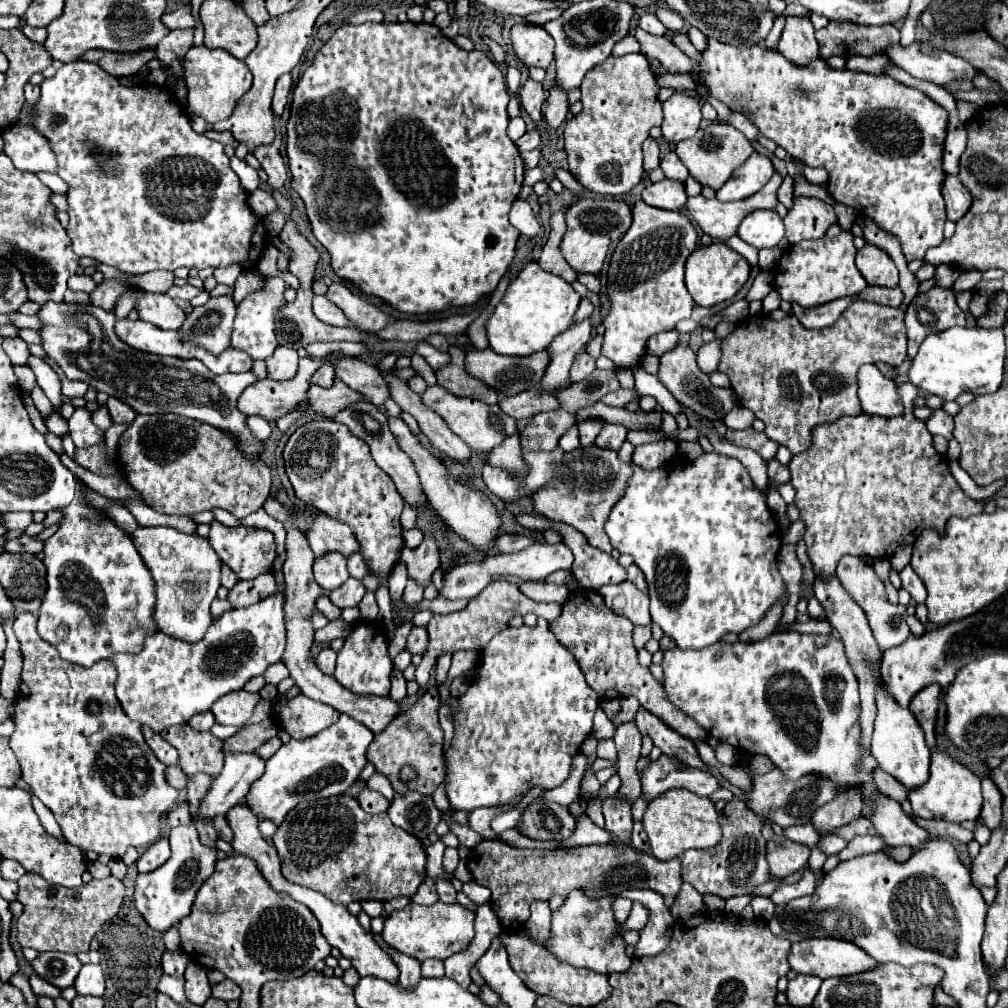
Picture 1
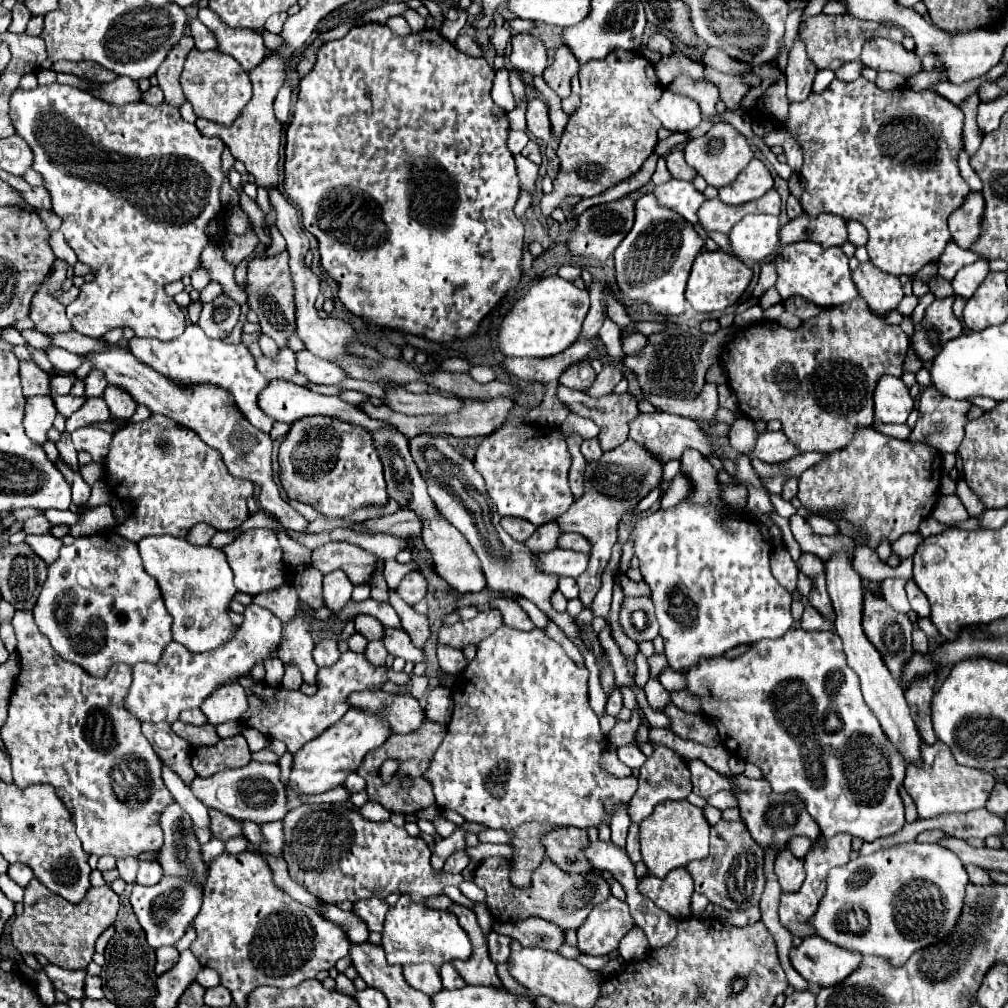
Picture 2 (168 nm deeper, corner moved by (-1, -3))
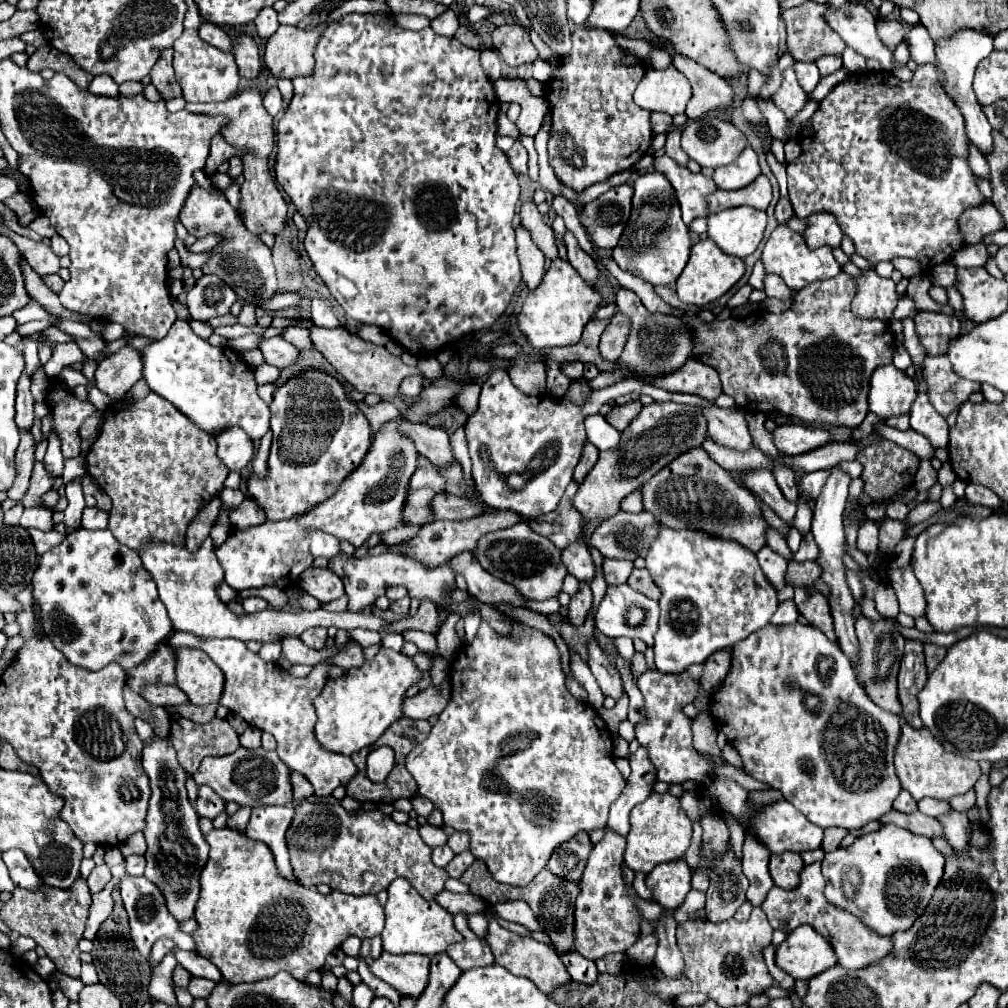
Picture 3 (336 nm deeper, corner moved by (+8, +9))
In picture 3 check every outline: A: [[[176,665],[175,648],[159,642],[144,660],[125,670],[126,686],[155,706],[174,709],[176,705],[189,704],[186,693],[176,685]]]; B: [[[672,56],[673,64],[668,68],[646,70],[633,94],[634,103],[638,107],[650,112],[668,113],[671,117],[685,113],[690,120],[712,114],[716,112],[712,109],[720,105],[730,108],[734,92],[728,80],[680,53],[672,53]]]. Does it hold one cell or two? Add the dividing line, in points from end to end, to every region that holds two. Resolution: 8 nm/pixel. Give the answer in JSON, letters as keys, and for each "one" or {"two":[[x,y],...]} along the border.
{"A":{"two":[[175,685],[150,684],[143,689],[141,694]]},"B":{"two":[[672,64],[685,77],[690,86],[690,97],[685,106],[685,112]]}}

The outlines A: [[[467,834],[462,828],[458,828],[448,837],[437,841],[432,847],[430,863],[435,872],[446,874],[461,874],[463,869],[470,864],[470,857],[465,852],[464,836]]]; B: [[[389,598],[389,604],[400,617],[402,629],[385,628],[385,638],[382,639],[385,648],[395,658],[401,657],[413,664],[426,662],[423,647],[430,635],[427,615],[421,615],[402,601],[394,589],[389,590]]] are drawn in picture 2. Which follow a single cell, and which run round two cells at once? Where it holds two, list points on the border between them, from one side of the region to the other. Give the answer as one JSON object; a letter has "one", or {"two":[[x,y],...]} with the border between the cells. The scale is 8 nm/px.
{"A":{"two":[[463,850],[458,849],[444,861],[443,871]]},"B":{"two":[[401,629],[415,645],[422,649]]}}

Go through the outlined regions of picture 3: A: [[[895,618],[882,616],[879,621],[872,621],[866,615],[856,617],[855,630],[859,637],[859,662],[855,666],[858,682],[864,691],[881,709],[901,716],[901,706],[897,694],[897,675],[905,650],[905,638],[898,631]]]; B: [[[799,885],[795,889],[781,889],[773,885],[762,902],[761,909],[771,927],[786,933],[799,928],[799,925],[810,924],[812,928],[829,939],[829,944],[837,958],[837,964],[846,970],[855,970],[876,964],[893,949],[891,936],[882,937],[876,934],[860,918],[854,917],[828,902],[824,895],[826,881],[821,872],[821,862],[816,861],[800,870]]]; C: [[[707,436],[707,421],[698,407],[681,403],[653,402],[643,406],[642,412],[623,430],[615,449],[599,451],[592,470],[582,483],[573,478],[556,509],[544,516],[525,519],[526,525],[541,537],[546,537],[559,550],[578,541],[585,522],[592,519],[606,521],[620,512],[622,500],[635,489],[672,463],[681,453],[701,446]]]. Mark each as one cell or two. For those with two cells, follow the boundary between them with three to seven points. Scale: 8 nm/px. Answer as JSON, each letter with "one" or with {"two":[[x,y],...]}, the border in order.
{"A":"one","B":"one","C":{"two":[[579,484],[571,499],[571,504],[585,521]]}}

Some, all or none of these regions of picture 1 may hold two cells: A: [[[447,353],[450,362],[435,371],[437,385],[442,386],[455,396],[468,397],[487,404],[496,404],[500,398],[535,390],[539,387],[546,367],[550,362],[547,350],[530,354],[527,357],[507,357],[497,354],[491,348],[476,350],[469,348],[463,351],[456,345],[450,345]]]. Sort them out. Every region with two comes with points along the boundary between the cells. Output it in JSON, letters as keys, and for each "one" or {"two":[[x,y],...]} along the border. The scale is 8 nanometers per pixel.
{"A":{"two":[[465,351],[465,370],[491,387],[500,397]]}}

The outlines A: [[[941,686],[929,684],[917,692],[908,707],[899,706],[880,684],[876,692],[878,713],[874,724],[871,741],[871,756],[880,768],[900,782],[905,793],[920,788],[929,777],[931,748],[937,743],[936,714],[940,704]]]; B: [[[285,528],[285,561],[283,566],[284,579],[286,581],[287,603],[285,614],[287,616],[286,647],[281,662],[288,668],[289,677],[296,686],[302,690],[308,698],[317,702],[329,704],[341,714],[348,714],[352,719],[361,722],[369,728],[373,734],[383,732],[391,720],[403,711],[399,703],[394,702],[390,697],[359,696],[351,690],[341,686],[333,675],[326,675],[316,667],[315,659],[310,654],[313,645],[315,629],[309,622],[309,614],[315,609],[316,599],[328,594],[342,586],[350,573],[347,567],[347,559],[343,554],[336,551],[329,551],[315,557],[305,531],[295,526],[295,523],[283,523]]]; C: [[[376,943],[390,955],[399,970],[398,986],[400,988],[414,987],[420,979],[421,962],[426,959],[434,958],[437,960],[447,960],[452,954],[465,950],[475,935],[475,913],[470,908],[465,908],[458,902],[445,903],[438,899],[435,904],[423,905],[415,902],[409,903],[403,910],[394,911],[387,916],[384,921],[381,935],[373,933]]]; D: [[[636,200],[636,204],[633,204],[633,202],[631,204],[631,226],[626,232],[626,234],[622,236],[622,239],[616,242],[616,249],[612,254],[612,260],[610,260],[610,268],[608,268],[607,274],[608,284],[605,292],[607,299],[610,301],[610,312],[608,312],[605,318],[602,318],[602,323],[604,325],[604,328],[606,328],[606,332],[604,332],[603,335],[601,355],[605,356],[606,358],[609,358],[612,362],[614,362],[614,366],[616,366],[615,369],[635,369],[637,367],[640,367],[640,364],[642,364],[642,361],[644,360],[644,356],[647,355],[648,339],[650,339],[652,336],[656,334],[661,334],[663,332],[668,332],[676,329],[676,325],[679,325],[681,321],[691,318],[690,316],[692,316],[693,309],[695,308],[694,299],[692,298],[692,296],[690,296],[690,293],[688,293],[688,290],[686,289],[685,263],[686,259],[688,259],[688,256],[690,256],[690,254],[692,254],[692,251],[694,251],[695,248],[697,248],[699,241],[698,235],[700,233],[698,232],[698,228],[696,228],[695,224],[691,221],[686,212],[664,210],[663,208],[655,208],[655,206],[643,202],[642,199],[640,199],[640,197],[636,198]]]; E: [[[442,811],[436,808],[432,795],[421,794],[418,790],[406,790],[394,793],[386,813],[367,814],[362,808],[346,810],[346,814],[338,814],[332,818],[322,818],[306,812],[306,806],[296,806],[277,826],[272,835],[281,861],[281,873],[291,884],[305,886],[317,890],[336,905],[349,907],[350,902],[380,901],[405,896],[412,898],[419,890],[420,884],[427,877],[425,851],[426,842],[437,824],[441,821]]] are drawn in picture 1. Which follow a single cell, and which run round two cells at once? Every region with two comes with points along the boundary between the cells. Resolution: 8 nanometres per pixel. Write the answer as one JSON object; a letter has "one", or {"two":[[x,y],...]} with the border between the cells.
{"A":{"two":[[907,707],[921,727],[924,741],[929,749]]},"B":{"two":[[315,557],[312,564],[312,576],[319,587],[326,593]]},"C":{"two":[[381,934],[381,937],[391,947],[411,955],[420,962]]},"D":"one","E":{"two":[[386,813],[394,825],[415,835],[424,843]]}}

